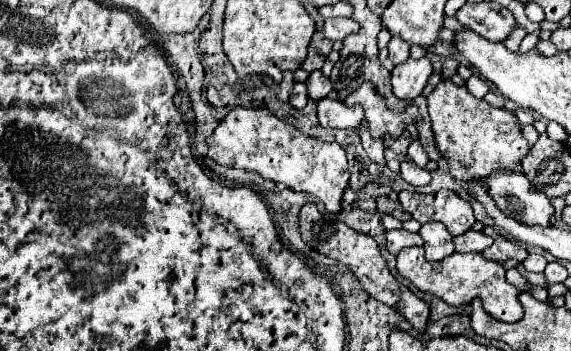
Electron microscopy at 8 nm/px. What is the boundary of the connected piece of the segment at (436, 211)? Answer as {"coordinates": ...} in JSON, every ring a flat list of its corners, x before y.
{"coordinates":[[440,189,436,193,398,193,400,205,416,221,440,221,452,235,462,235,474,225,474,213,468,201,460,199,454,191]]}

